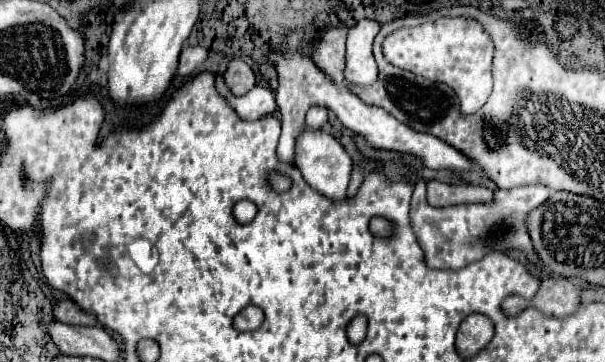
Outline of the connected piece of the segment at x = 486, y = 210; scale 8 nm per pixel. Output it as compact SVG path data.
M419 181L413 191L411 201L411 225L417 235L417 241L423 245L425 261L433 269L461 269L473 261L483 259L485 253L493 249L521 249L529 255L529 259L539 265L537 255L531 249L531 239L527 237L527 229L523 221L527 213L549 199L549 187L541 183L521 185L513 189L497 189L495 201L491 203L473 203L473 205L457 205L435 209L425 199L425 185Z

